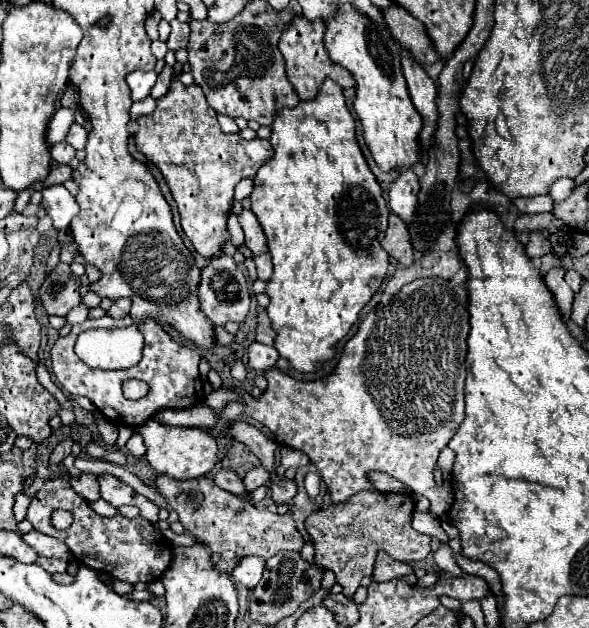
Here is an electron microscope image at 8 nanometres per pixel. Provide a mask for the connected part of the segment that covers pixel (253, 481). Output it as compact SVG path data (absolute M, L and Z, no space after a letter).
M254 467L244 475L244 485L252 493L256 487L268 483L268 471L264 467Z

